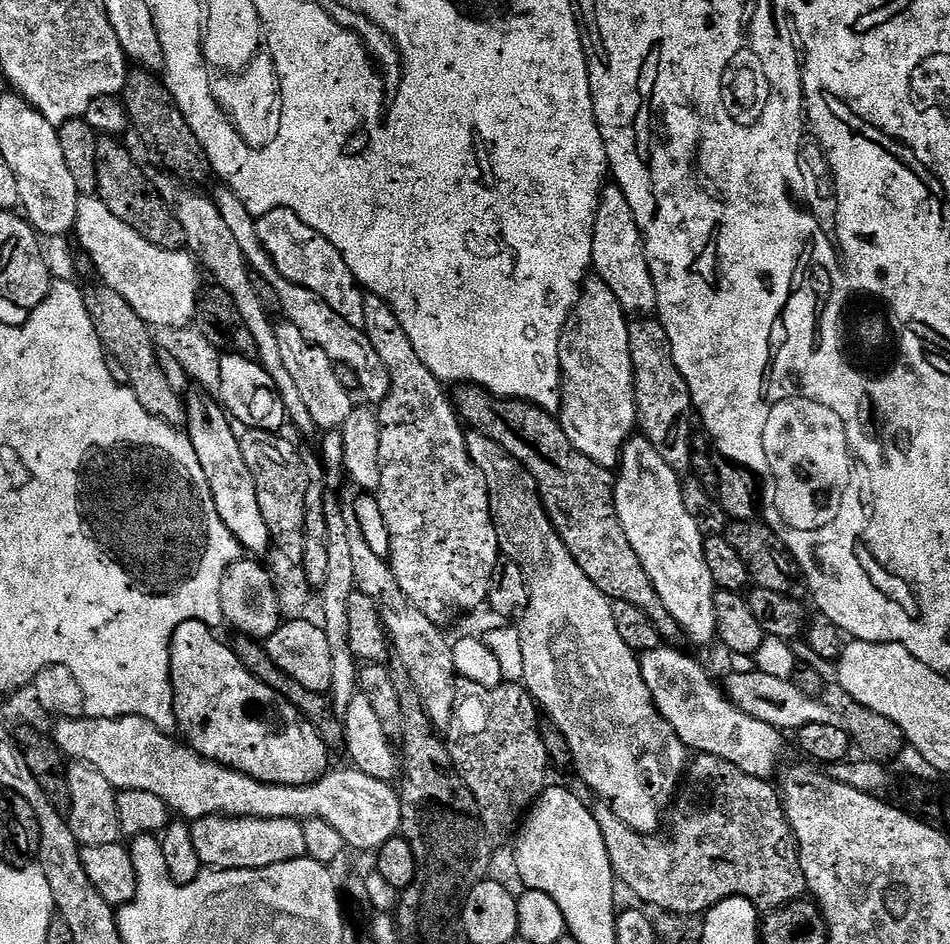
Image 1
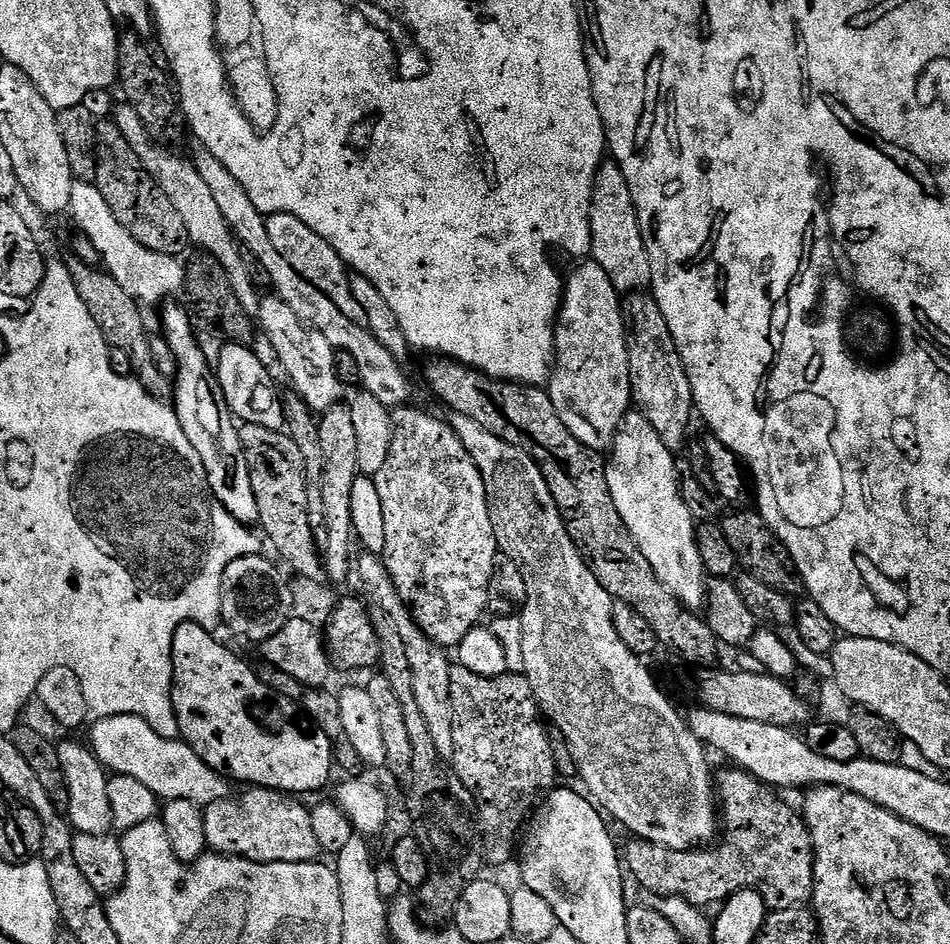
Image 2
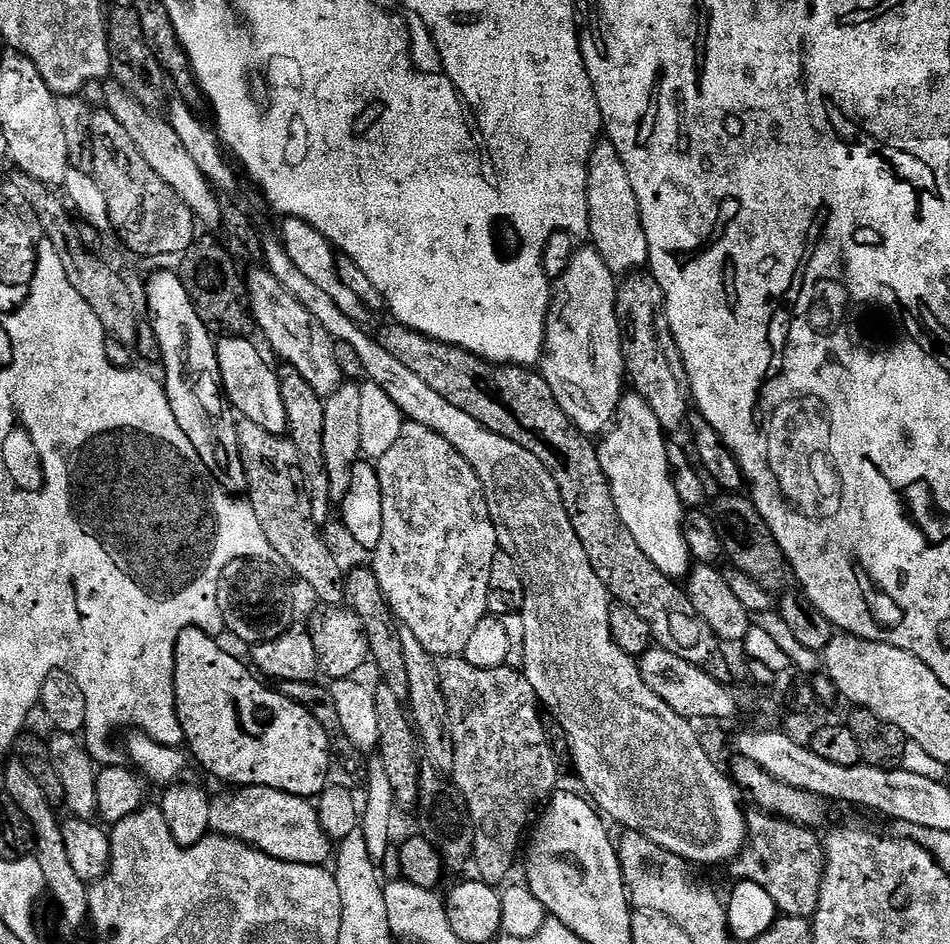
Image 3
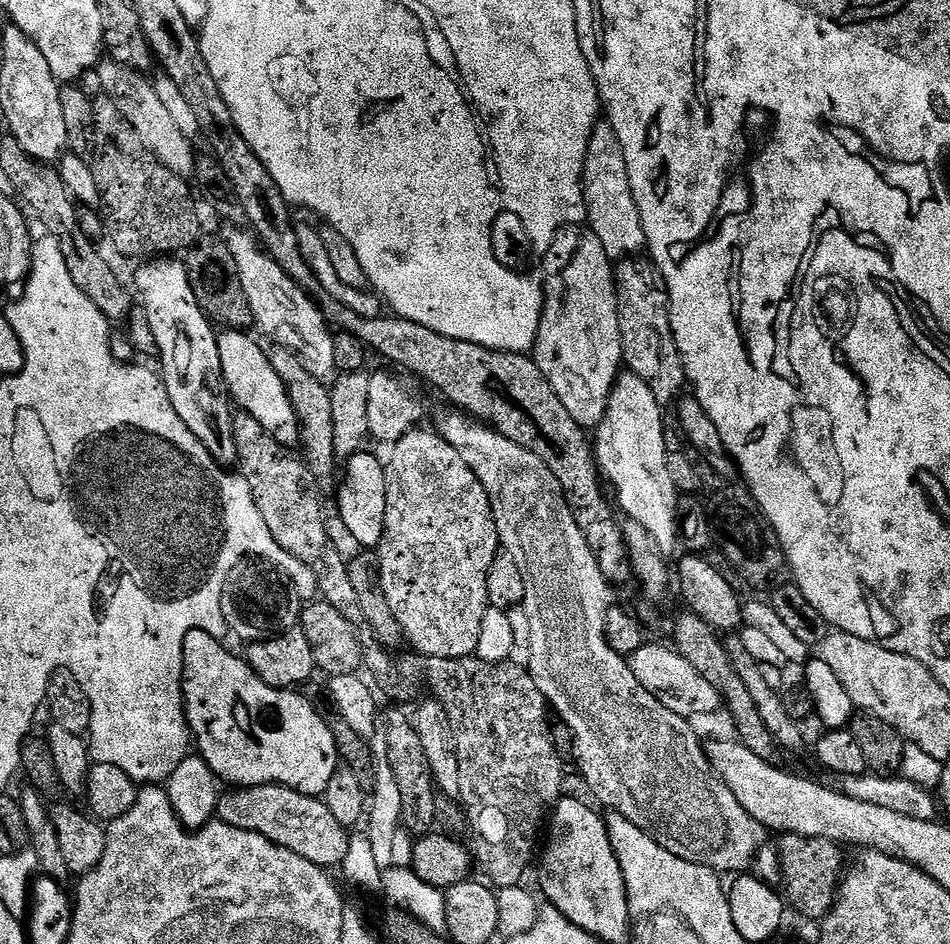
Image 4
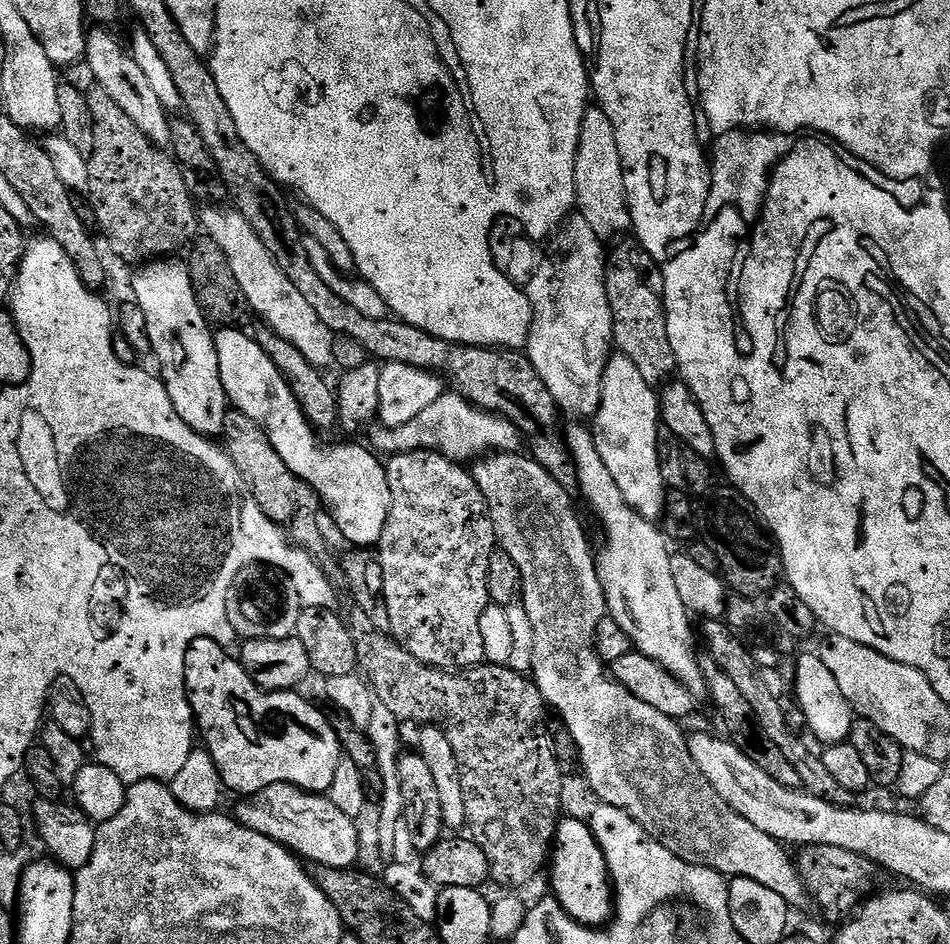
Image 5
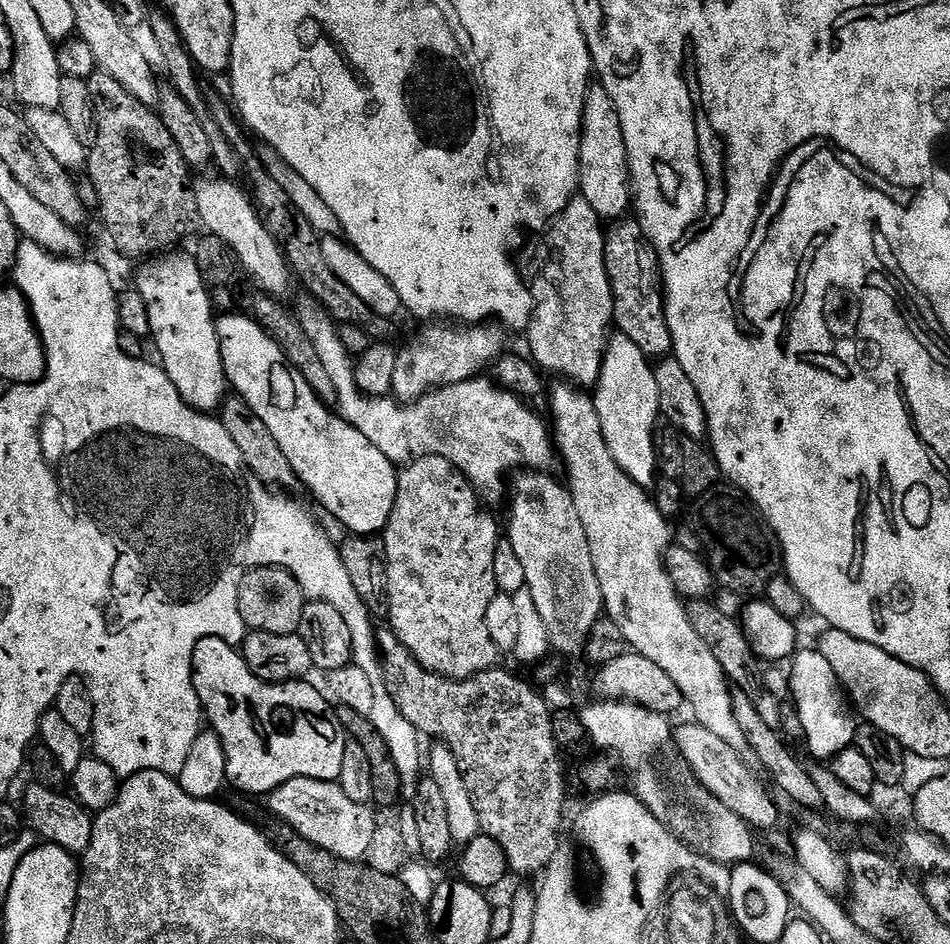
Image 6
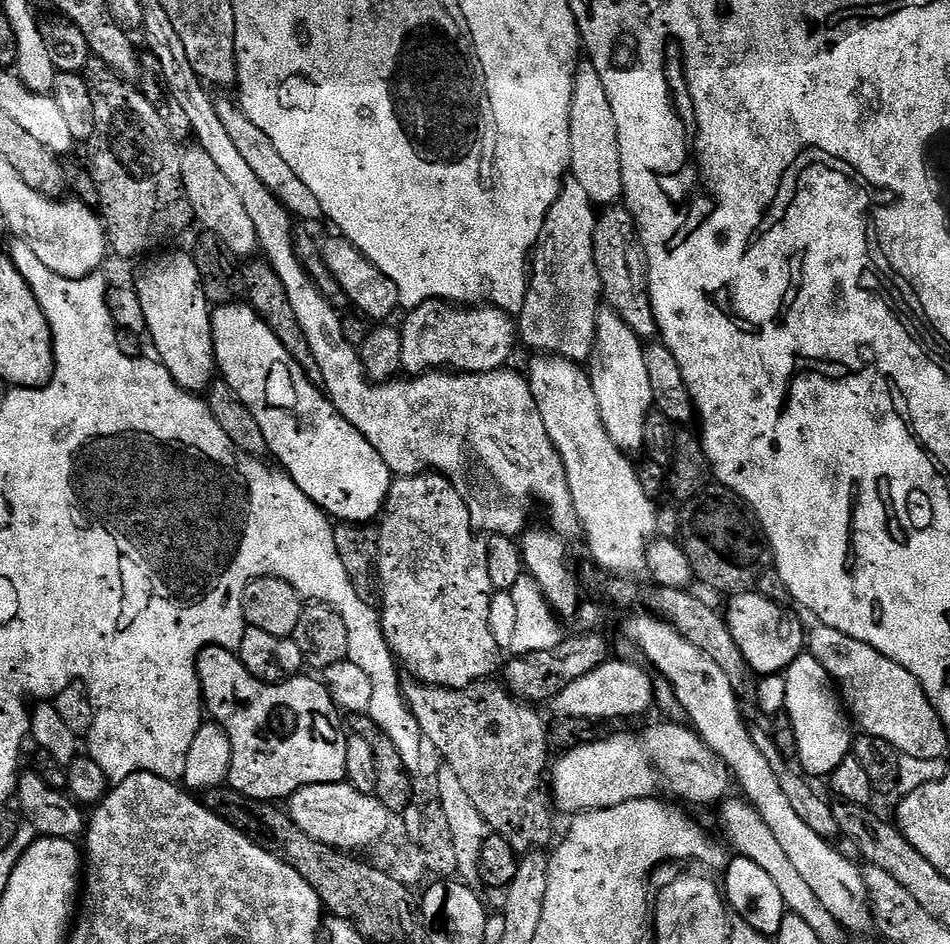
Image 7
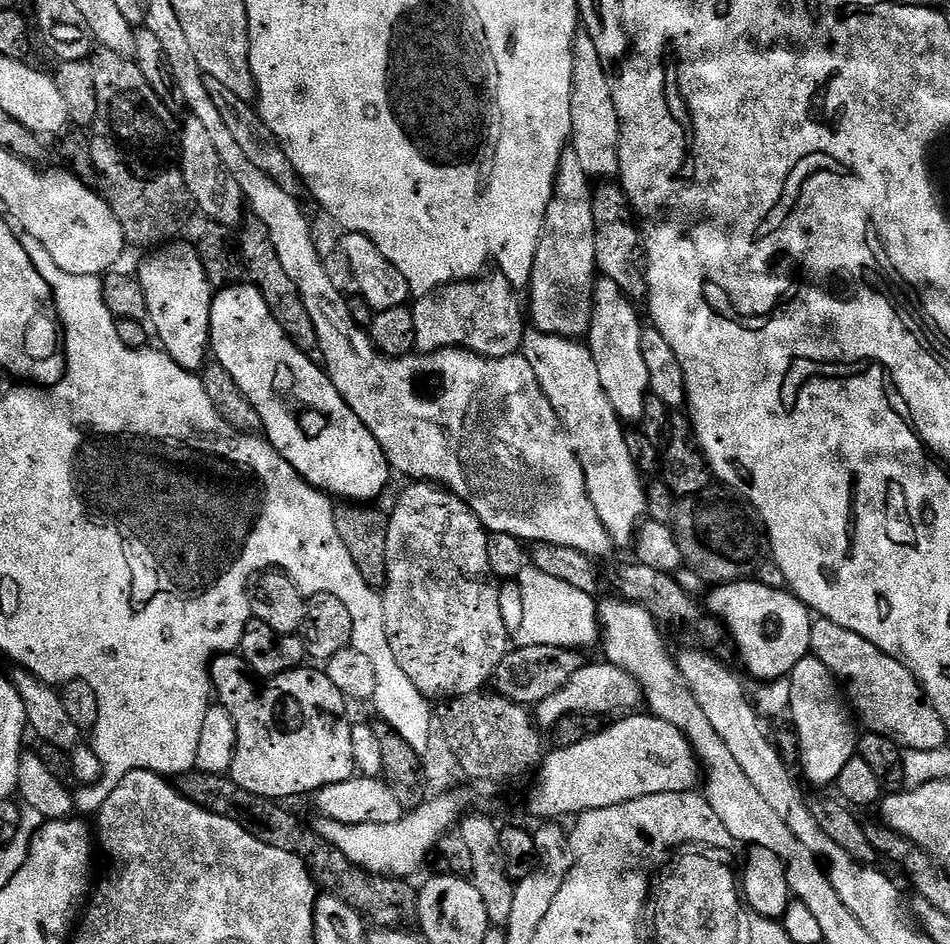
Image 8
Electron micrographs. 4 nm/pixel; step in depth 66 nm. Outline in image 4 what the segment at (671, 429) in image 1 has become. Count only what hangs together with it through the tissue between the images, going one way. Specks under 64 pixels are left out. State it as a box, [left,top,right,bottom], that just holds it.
[615,258,686,406]

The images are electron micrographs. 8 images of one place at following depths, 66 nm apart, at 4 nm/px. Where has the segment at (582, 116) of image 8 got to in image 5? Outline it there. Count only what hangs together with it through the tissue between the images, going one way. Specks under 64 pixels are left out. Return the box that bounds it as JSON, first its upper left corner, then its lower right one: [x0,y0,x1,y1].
[576,107,632,242]

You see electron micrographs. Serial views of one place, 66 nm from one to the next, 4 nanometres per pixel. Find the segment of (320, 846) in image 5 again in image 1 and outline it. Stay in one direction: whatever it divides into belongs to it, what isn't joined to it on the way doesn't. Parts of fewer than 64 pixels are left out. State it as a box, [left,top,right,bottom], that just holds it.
[190,816,307,870]

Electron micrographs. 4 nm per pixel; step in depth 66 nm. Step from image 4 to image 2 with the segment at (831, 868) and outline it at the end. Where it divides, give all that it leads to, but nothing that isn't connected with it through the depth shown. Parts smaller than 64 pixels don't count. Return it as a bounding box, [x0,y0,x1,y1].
[622,766,814,912]

